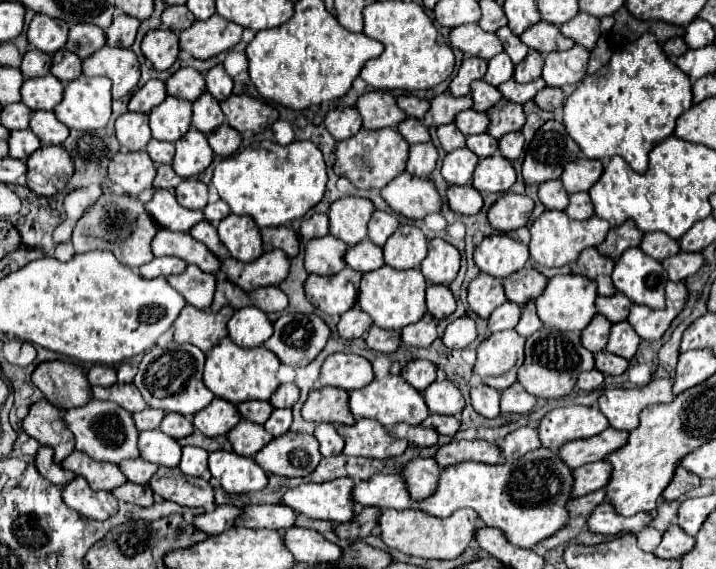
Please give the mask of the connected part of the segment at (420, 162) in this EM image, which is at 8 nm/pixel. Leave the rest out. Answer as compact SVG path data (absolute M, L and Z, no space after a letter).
M432 142L412 144L406 172L410 172L412 176L418 176L418 178L428 178L436 166L436 160L438 160L438 150Z

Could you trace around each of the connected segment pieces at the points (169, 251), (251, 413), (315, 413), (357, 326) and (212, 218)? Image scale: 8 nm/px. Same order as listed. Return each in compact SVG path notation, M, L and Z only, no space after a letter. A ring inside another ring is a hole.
M160 228L152 242L154 256L178 256L188 264L196 264L204 272L218 274L222 262L198 240L194 240L188 232L170 232Z
M248 400L248 402L240 402L238 404L238 410L240 410L240 416L244 420L250 420L250 422L256 422L256 424L264 424L270 414L272 414L272 404L270 402L258 402L258 400Z
M324 386L320 390L310 390L308 400L302 406L302 416L310 422L330 422L330 424L354 424L354 416L348 408L348 392L342 388Z
M354 306L346 314L342 314L338 322L338 334L344 340L354 340L354 338L360 338L364 332L368 332L370 326L372 326L370 316L362 312L358 306Z
M218 200L214 204L208 204L204 208L204 218L210 222L210 224L218 224L222 218L226 218L230 214L230 206L224 202L224 200Z

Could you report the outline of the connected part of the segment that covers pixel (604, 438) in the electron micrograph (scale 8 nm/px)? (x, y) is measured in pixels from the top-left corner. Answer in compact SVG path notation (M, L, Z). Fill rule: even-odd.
M606 428L602 434L596 434L594 438L584 438L582 442L566 442L558 450L558 458L574 470L588 462L602 460L606 454L610 454L610 450L618 450L622 442L626 442L626 432Z

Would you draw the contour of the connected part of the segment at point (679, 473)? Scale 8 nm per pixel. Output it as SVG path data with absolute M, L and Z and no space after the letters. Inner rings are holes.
M680 466L674 470L674 476L670 480L670 484L666 486L666 490L662 492L662 498L664 500L676 500L680 498L682 494L686 494L688 490L700 486L700 478L696 474L690 474L688 470L682 470Z

